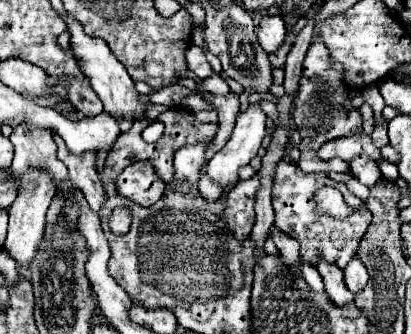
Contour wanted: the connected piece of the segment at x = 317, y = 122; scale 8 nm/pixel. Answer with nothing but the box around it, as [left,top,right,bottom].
[293,38,363,172]

